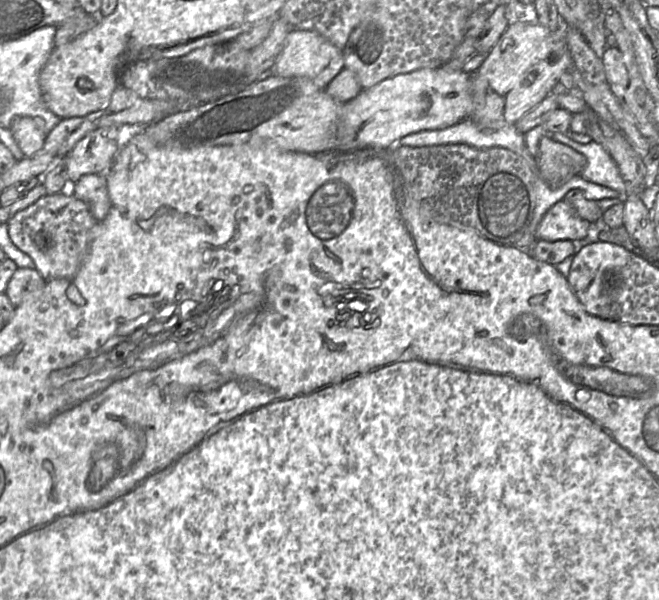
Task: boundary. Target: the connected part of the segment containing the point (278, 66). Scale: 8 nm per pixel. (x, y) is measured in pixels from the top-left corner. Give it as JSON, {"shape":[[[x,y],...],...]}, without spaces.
{"shape":[[[292,30],[286,37],[283,49],[271,70],[271,74],[281,77],[308,78],[318,87],[324,89],[343,68],[343,50],[315,31]]]}

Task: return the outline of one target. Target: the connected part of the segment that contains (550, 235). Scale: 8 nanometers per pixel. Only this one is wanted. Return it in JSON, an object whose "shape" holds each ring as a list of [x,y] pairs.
{"shape":[[[565,201],[552,206],[541,219],[537,230],[537,240],[571,240],[575,243],[584,241],[592,234],[592,226],[580,218]]]}

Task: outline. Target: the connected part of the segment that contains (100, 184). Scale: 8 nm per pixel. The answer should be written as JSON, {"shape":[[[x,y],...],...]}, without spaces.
{"shape":[[[104,173],[82,176],[72,185],[72,194],[84,201],[98,222],[107,216],[111,207],[107,179]]]}

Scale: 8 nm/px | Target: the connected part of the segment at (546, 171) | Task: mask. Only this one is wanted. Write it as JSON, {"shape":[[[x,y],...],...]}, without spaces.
{"shape":[[[548,137],[540,140],[536,161],[541,178],[552,188],[580,175],[587,163],[582,154]]]}

